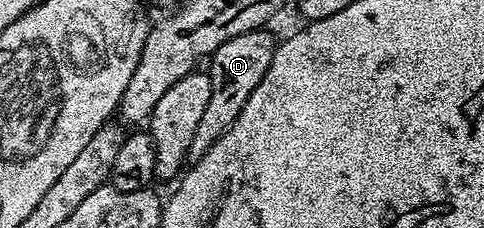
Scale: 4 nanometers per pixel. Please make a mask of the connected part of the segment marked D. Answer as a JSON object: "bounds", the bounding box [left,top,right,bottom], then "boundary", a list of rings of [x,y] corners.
{"bounds":[188,28,279,163],"boundary":[[[260,28],[243,32],[239,36],[231,36],[231,40],[219,44],[219,48],[213,53],[208,74],[211,80],[211,100],[195,128],[188,156],[190,163],[199,161],[209,151],[211,144],[215,144],[215,140],[219,140],[219,136],[223,136],[223,132],[227,132],[227,128],[235,124],[239,112],[243,112],[243,104],[247,104],[247,96],[251,96],[251,92],[259,88],[259,80],[263,80],[267,68],[271,68],[271,60],[279,42],[267,31],[268,29]]]}

